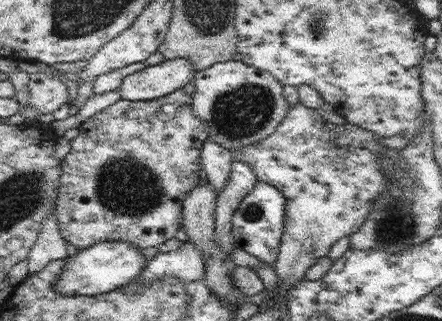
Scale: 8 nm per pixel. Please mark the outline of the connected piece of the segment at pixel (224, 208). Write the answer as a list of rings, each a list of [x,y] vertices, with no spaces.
[[[234,160],[232,172],[224,190],[217,193],[215,210],[217,243],[228,253],[233,254],[234,236],[232,218],[242,199],[254,188],[258,177],[253,166],[244,161]]]

